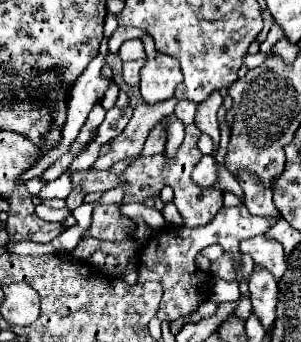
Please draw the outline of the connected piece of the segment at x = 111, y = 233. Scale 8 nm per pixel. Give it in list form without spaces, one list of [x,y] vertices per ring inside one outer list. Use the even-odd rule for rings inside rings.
[[[95,206],[91,226],[89,230],[81,236],[93,236],[97,240],[109,240],[109,242],[123,242],[131,240],[135,232],[135,226],[131,226],[131,220],[119,214],[119,206]]]

